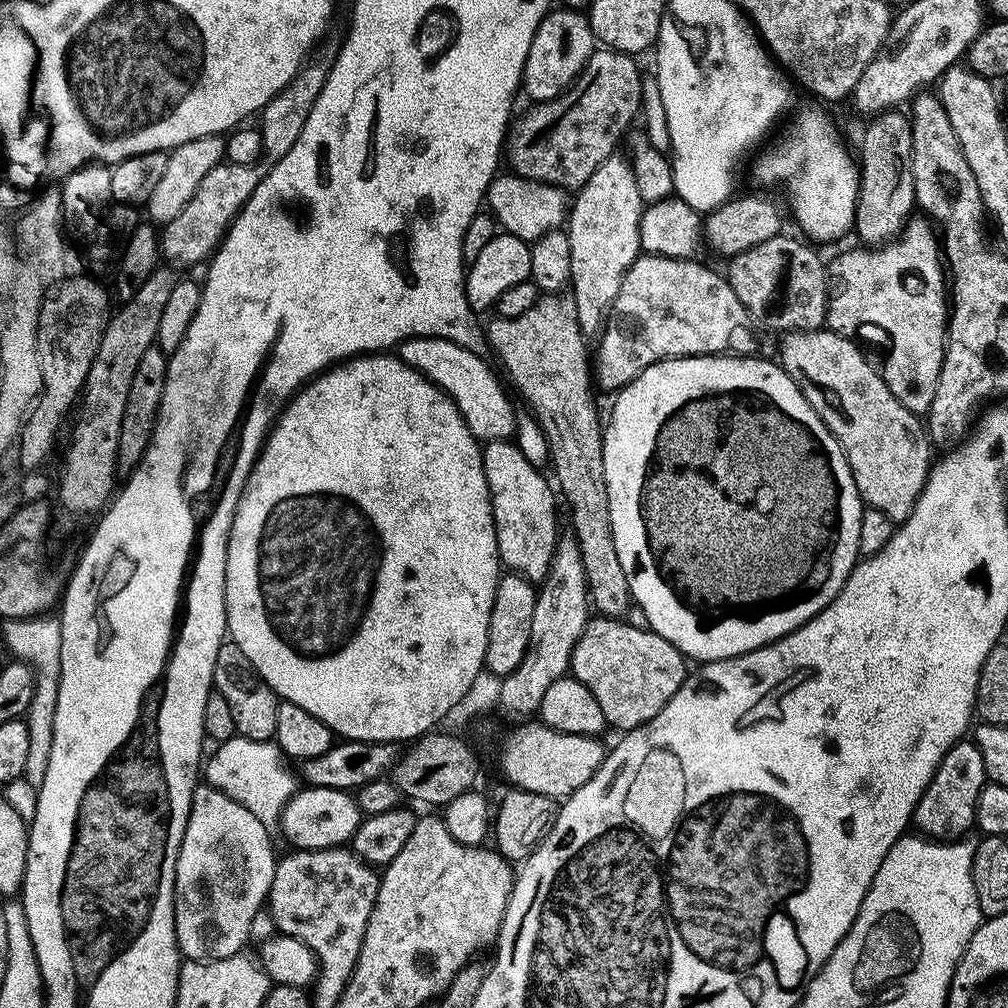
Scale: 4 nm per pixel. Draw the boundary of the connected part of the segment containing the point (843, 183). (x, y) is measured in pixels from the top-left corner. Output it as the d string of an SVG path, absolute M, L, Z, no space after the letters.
M804 108L800 117L761 154L752 168L752 176L760 184L772 188L775 184L788 187L788 204L796 215L796 224L805 237L816 240L836 240L853 231L856 222L856 203L860 198L860 169L857 161L848 153L846 145L836 133L836 124L820 108Z

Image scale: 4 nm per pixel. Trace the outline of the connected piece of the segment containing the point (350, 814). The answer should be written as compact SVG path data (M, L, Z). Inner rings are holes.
M312 785L297 789L285 804L279 819L279 831L293 843L295 849L328 849L351 841L360 825L362 813L355 797L332 787Z

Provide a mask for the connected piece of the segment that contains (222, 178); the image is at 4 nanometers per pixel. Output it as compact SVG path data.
M218 163L202 182L199 182L196 193L182 212L172 221L165 223L160 236L160 251L165 261L176 264L203 265L215 253L219 243L224 239L236 213L252 196L258 186L262 172L256 164Z

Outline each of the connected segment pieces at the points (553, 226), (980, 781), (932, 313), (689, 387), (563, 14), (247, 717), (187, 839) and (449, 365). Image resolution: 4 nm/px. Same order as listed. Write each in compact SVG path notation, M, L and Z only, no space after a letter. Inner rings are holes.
M512 172L493 177L485 192L489 211L496 217L497 223L511 234L531 242L548 231L559 229L567 221L567 201L565 191L552 185L540 184L528 177Z
M961 738L942 758L938 770L916 803L911 823L917 824L925 837L941 842L956 842L976 824L976 807L988 775L982 762L982 750L978 750L975 739Z
M909 219L902 233L903 238L895 242L859 246L846 251L844 256L834 257L832 264L830 260L834 297L832 308L825 316L825 325L829 331L849 338L858 335L859 331L866 331L868 324L882 330L888 344L884 368L882 364L884 381L908 410L924 414L932 407L941 374L944 349L947 347L950 302L939 237L937 233L935 236L933 225L927 219L916 219ZM911 268L925 280L922 292L900 284L900 272L908 272Z
M721 354L718 356L678 356L671 360L660 360L657 364L652 364L642 374L638 374L626 387L619 389L615 393L616 401L612 404L612 417L607 418L606 427L603 429L604 438L604 465L606 466L606 486L608 487L608 497L610 498L610 522L612 523L612 533L614 534L614 550L618 550L618 562L622 562L622 570L626 573L626 582L632 592L632 599L635 607L640 607L644 611L647 627L653 632L657 632L666 642L670 642L683 652L685 657L692 656L696 662L707 662L710 660L725 660L746 654L755 648L761 648L774 641L789 636L795 628L801 628L808 620L815 618L826 605L842 590L848 575L858 563L860 547L858 546L858 526L860 525L860 513L862 511L862 501L856 483L852 477L852 471L848 465L846 454L842 446L834 438L834 434L818 418L818 414L806 402L802 390L784 371L779 363L771 364L768 360L755 360L755 355L748 354Z
M556 6L549 10L540 19L524 63L522 88L528 91L529 101L543 102L559 96L579 76L597 47L598 41L583 11L567 6Z
M225 642L220 645L218 654L214 658L212 683L215 691L226 698L226 703L230 706L236 727L235 735L264 742L271 741L275 737L279 697L265 684L258 670L254 670L250 658L246 658L246 654L242 654L242 650L238 650L236 644Z
M200 786L193 791L190 818L186 822L186 830L184 831L182 846L180 847L178 862L176 863L174 926L176 927L176 944L180 948L181 957L190 960L225 960L226 958L237 955L237 953L243 949L240 947L247 941L249 942L251 937L251 922L253 922L255 916L265 907L268 899L268 891L274 882L274 874L276 873L278 852L272 849L272 840L270 837L272 836L266 826L264 826L258 818L254 818L254 814L250 814L250 810L246 810L246 806L234 802L234 798L230 798L226 793L219 792L217 788L211 786Z
M418 336L399 345L398 355L402 362L421 372L430 383L437 384L456 403L466 426L477 440L506 440L515 433L517 409L512 409L501 377L492 373L481 353L471 352L438 336Z

